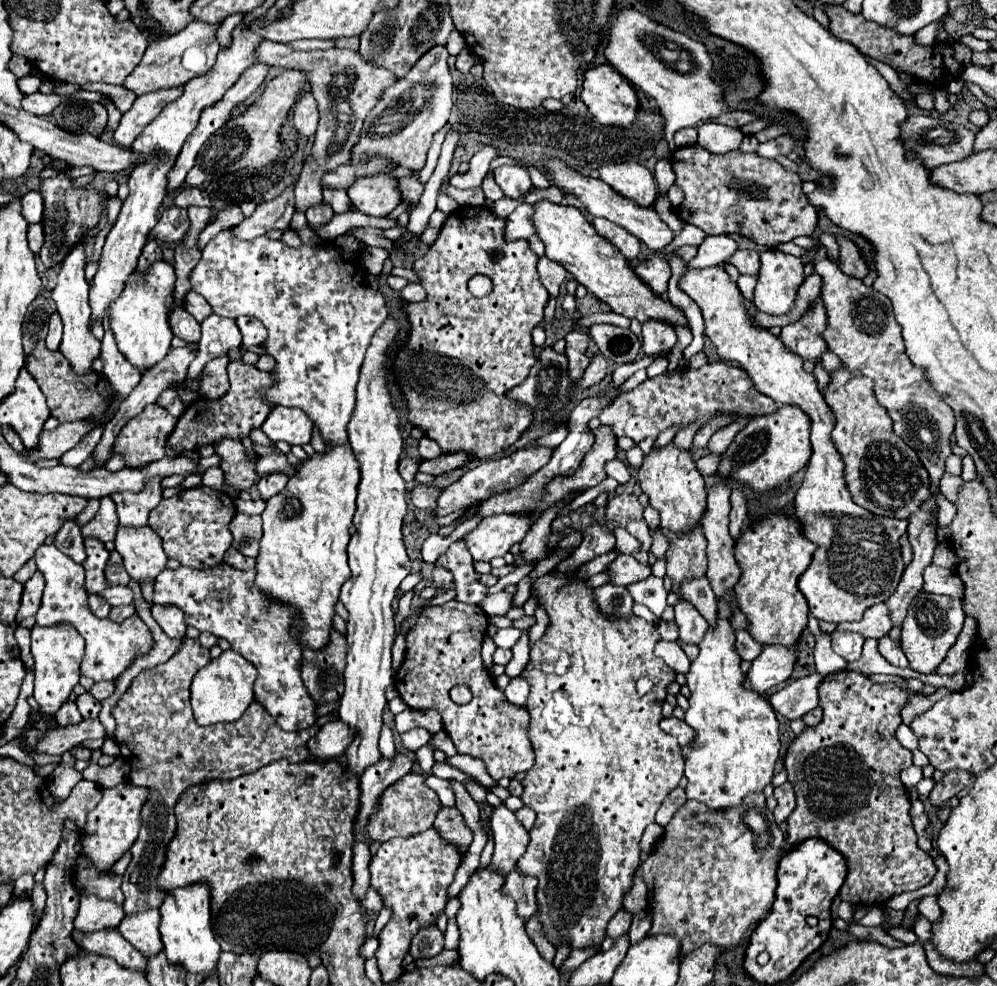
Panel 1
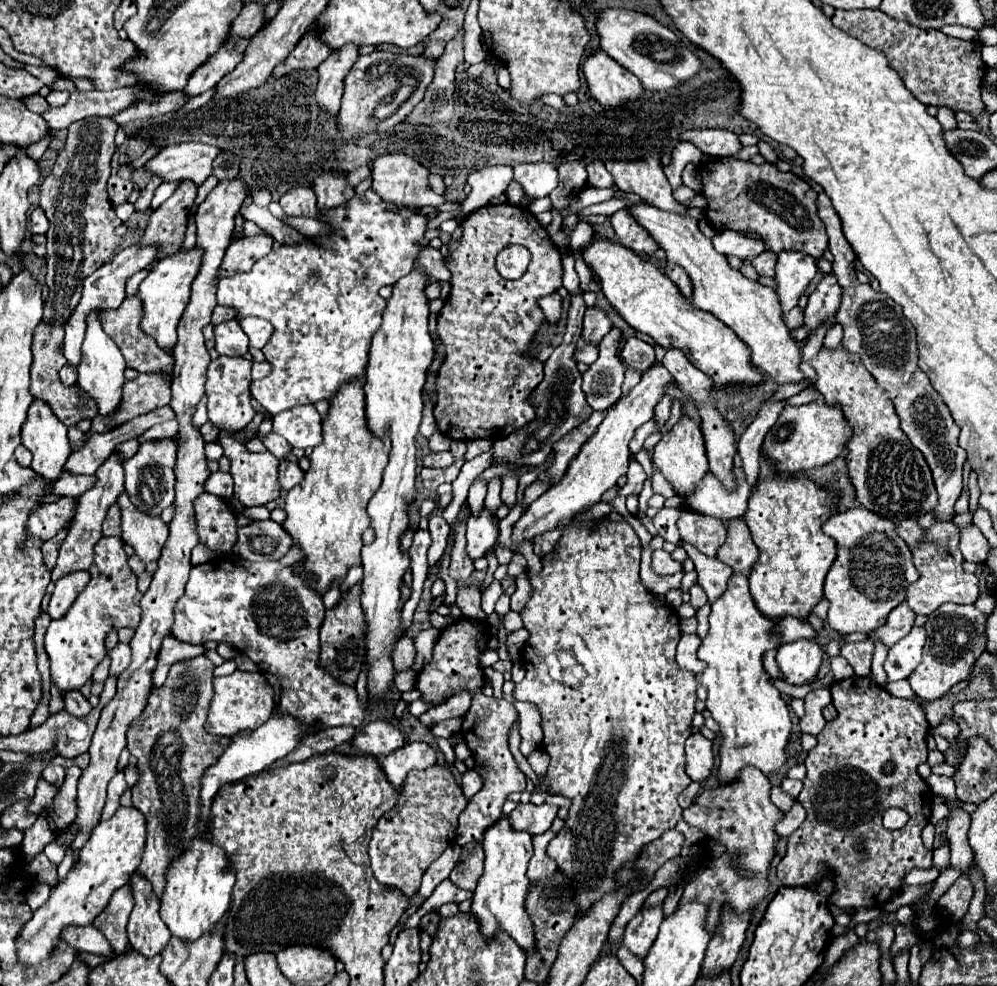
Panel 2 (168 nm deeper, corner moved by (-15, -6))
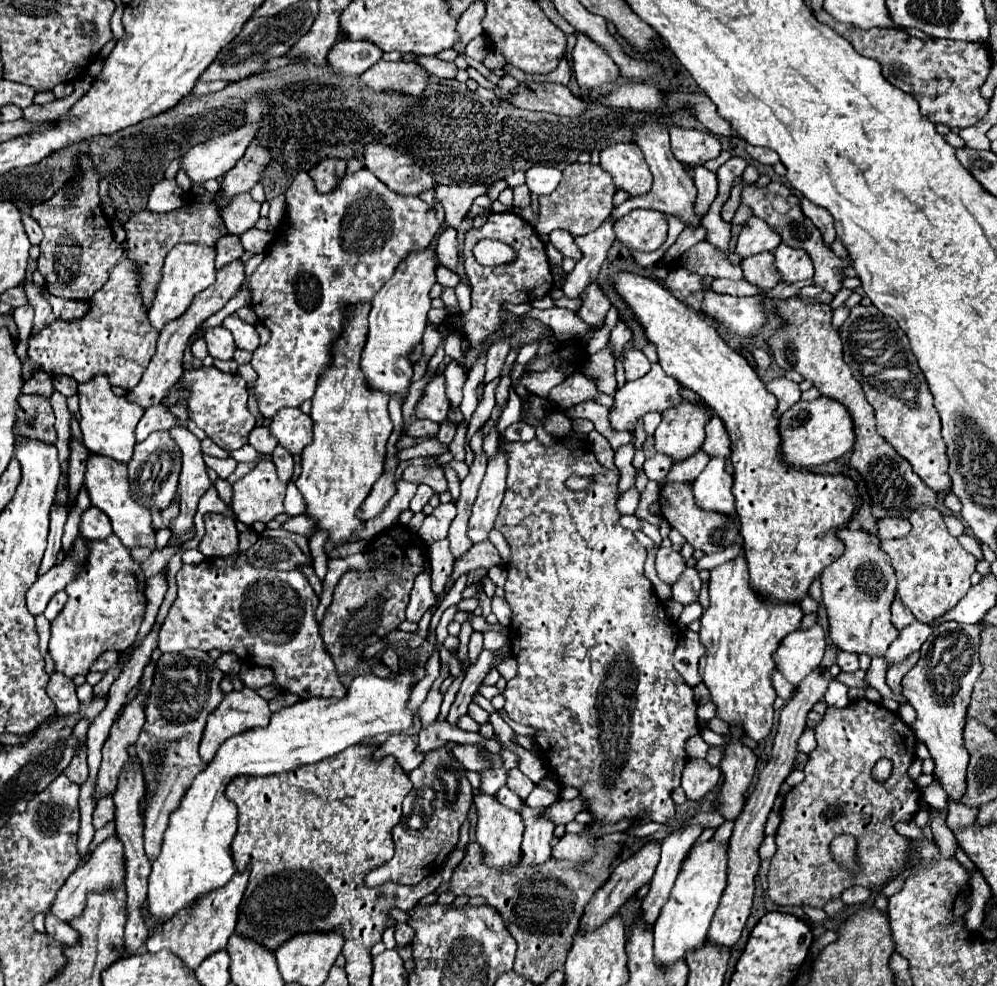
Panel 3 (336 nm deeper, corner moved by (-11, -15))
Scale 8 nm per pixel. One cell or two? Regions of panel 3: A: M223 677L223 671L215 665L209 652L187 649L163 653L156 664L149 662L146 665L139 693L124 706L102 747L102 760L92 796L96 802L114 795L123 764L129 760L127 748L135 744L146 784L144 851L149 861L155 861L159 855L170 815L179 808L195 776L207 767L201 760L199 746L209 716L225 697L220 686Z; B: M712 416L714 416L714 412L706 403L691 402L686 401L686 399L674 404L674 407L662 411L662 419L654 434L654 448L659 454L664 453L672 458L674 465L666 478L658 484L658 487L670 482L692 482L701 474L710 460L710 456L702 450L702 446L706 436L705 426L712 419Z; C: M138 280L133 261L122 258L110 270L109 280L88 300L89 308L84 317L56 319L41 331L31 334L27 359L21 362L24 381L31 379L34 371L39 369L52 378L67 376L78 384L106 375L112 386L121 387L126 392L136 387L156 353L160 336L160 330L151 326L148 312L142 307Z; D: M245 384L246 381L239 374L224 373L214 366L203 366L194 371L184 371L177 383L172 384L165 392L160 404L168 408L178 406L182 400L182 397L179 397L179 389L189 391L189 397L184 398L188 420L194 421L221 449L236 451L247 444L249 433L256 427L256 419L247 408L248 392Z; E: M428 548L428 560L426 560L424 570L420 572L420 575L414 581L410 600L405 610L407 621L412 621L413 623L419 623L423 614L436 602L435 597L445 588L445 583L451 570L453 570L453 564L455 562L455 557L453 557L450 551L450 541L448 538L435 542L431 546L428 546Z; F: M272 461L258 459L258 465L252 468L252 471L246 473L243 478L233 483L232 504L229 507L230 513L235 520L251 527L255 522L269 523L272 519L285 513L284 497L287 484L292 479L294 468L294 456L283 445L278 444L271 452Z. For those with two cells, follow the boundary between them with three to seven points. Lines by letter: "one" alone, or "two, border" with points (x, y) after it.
A: two, border (155, 664), (151, 684), (147, 688), (147, 693), (143, 700), (143, 724), (135, 743)
B: two, border (701, 448), (699, 447), (689, 456), (674, 462)
C: one
D: one
E: two, border (429, 559), (430, 589), (435, 595)
F: two, border (272, 459), (276, 475), (286, 484)

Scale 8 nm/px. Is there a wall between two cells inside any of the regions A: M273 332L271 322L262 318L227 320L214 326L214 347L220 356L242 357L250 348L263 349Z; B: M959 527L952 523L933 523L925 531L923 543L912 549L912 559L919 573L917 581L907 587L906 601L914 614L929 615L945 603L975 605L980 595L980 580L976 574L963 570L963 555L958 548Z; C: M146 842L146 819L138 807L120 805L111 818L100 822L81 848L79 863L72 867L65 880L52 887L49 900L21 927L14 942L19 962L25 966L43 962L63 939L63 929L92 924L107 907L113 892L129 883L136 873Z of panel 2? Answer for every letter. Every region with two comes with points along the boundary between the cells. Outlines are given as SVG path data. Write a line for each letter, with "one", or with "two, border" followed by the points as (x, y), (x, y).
A: two, border (239, 321), (238, 323), (247, 336), (250, 347)
B: one
C: one

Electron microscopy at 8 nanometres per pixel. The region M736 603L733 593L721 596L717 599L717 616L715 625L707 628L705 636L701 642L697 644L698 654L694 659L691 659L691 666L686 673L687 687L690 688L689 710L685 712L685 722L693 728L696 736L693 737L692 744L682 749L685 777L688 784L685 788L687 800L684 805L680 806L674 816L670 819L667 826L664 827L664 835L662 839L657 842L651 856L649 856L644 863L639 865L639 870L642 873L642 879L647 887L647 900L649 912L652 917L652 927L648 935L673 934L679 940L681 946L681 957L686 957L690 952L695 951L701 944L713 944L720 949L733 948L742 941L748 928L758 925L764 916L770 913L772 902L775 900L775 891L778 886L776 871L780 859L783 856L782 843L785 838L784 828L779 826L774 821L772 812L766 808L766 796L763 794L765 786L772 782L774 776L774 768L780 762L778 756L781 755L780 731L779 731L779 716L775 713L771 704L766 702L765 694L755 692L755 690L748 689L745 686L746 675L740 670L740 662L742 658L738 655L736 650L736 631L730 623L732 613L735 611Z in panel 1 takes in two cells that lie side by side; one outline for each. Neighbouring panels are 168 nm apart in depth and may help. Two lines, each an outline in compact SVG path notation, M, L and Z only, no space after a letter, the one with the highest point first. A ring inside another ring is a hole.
M733 593L721 596L720 599L717 599L717 616L715 619L715 625L707 628L703 640L697 644L699 649L698 654L694 659L691 659L691 666L688 669L688 673L685 674L687 678L687 687L690 688L691 693L689 697L689 710L685 712L685 722L688 726L693 728L693 731L695 731L696 734L696 736L693 737L692 744L689 744L688 747L682 749L685 765L685 777L688 780L688 784L685 788L686 797L687 799L697 800L697 802L707 804L708 807L716 811L727 811L728 808L739 807L744 796L763 792L765 789L764 787L768 786L771 784L770 782L772 782L775 770L774 768L777 766L777 763L780 762L778 756L781 755L779 716L775 713L771 704L766 702L765 694L760 694L759 692L755 692L755 690L748 689L745 686L746 675L743 674L742 670L740 670L740 662L743 660L740 658L740 655L738 655L735 647L737 630L735 630L730 623L730 618L732 617L732 613L735 611L735 607L736 603Z
M763 792L746 795L739 807L728 808L727 811L712 810L707 804L687 799L684 805L674 812L674 816L672 816L667 826L664 827L662 839L657 842L653 851L651 851L651 856L639 865L642 879L646 883L648 907L653 921L648 935L676 935L676 939L679 940L681 946L681 957L683 958L690 952L695 951L695 948L699 948L701 944L713 944L720 947L720 949L735 947L742 941L748 928L758 925L758 922L762 921L764 916L770 913L772 902L775 900L776 887L778 886L776 871L784 853L782 843L786 835L784 828L774 821L772 812L766 808L766 799Z

